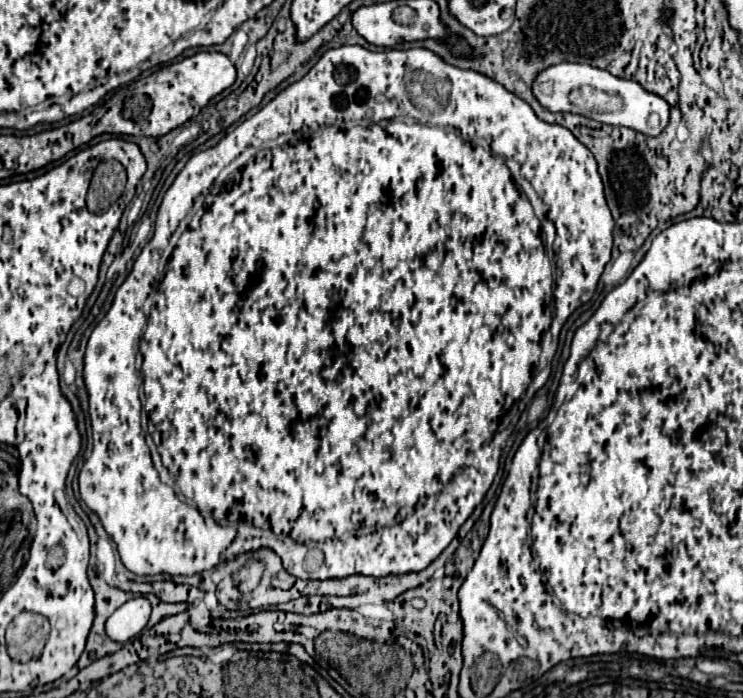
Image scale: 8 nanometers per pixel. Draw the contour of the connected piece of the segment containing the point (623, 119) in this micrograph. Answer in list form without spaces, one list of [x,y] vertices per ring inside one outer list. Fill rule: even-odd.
[[[561,62],[541,70],[533,80],[533,96],[549,112],[571,112],[605,122],[611,126],[627,126],[647,136],[657,136],[669,122],[669,104],[645,92],[637,82],[615,78],[613,74],[593,68],[589,64]],[[651,114],[651,116],[647,116]]]

